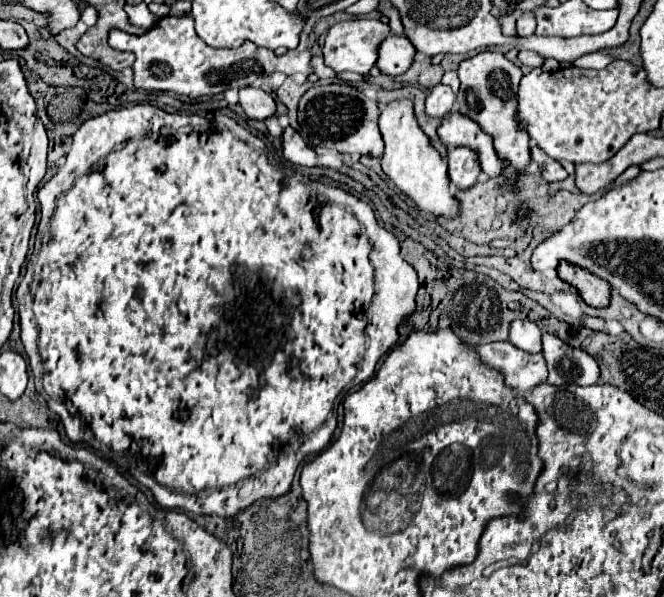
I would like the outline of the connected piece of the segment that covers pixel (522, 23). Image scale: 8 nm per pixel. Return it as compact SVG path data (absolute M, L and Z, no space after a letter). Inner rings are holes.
M522 14L516 22L516 34L518 36L530 36L530 34L534 34L534 28L536 28L534 14Z

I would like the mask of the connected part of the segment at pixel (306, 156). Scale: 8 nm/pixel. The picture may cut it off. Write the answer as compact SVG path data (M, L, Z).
M292 126L284 128L282 148L284 148L284 158L292 164L298 164L298 166L316 166L318 164L314 150L306 146L306 142L300 138L300 134Z

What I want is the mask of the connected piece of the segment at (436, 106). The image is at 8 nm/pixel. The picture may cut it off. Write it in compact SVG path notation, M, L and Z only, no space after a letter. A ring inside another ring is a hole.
M436 84L430 94L426 96L426 116L438 116L442 118L444 114L448 114L452 110L454 104L454 92L450 86L444 84Z

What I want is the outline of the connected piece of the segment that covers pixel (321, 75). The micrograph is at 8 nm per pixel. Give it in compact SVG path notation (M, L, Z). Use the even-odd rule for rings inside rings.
M314 56L312 58L312 70L314 70L314 74L318 76L320 82L330 82L330 80L336 78L336 72L332 68L328 68L326 64L322 64L322 58L320 56Z

